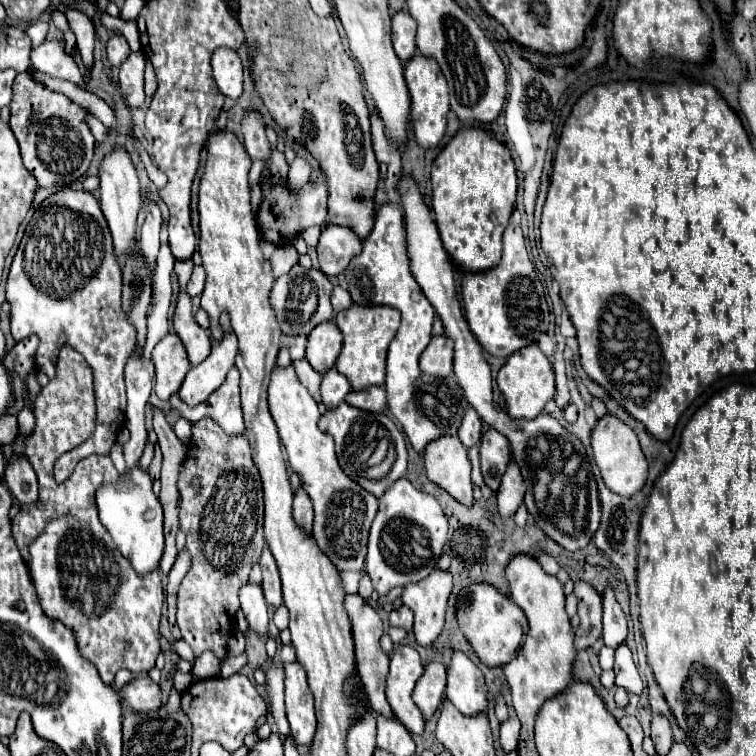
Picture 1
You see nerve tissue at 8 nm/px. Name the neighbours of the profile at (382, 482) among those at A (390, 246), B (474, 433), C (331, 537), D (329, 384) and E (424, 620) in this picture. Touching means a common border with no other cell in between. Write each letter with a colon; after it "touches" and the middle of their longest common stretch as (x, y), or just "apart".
A: touches (402, 432)
B: apart
C: touches (336, 453)
D: touches (336, 407)
E: apart

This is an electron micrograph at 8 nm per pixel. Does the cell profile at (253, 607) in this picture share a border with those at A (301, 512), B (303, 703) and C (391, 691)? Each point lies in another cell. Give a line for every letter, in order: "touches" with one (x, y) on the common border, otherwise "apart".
A: apart
B: apart
C: apart

